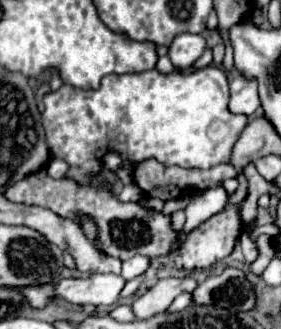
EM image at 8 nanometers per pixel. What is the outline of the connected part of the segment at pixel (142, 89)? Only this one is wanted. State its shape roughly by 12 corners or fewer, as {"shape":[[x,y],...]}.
{"shape":[[219,66],[45,96],[49,150],[87,184],[227,162],[247,116]]}

